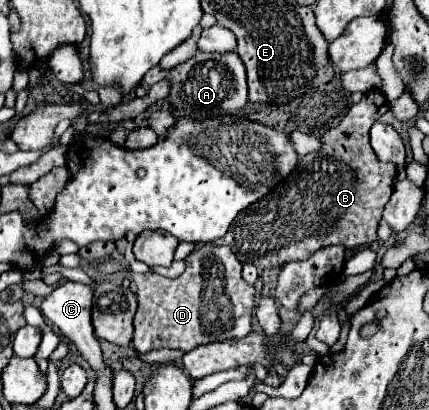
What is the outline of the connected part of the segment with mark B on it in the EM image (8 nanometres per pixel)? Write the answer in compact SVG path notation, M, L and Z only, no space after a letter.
M368 91L360 103L352 105L342 123L322 137L322 149L302 157L300 167L288 179L284 179L284 183L278 183L270 195L260 199L260 203L244 209L234 219L228 235L224 235L224 239L218 239L214 245L228 245L240 259L240 263L252 263L258 269L274 269L292 261L308 259L312 253L328 245L342 245L348 251L354 251L378 241L378 219L382 217L384 205L394 191L396 165L382 163L376 157L368 141L368 131L386 111L388 101L384 99L384 95L380 91Z

